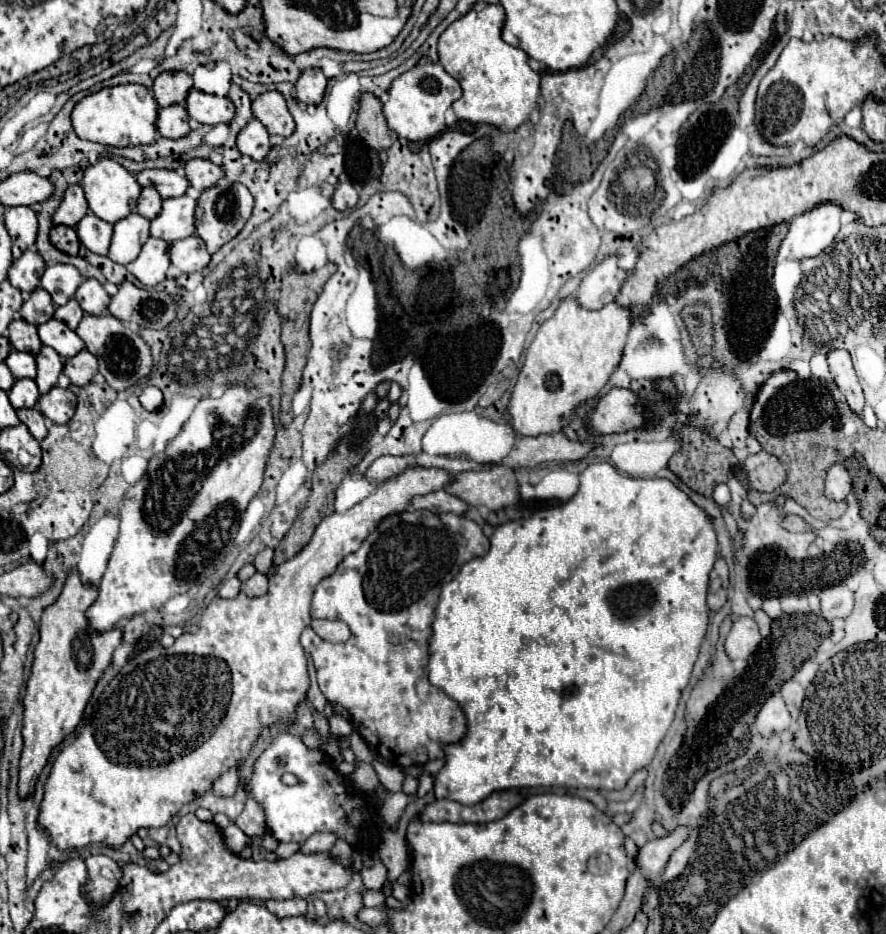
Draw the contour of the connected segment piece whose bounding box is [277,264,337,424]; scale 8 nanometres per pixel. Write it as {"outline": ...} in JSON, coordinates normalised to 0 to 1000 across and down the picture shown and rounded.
{"outline":[[[369,283],[365,285],[362,289],[356,289],[356,291],[349,291],[349,293],[335,293],[335,291],[326,291],[319,296],[319,302],[317,302],[317,317],[313,321],[313,336],[319,338],[317,340],[317,351],[319,351],[319,358],[317,358],[317,366],[319,366],[319,373],[322,373],[322,398],[319,398],[319,420],[317,420],[317,452],[322,454],[326,448],[328,448],[328,426],[331,422],[335,420],[337,415],[337,409],[340,409],[340,398],[342,398],[342,392],[344,392],[344,379],[351,370],[349,366],[349,336],[351,336],[351,328],[356,325],[356,319],[360,317],[360,310],[365,310],[369,298],[378,291],[378,283]]]}

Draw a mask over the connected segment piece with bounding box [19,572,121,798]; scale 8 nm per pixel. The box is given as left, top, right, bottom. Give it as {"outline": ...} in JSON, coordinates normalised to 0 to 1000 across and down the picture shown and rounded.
{"outline":[[[87,612],[78,615],[67,642],[51,651],[44,668],[46,685],[40,694],[37,717],[30,728],[26,747],[26,805],[21,816],[21,852],[33,854],[40,848],[40,837],[51,822],[58,803],[69,797],[91,773],[96,756],[121,717],[130,694],[137,690],[137,675],[109,679],[98,670],[96,655],[107,645],[107,627],[94,627]]]}

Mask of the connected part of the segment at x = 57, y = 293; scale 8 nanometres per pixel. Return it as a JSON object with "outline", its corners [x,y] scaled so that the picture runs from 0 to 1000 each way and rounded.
{"outline":[[[78,283],[53,285],[46,296],[46,306],[58,315],[64,328],[76,325],[82,319],[85,310],[91,306],[91,302],[94,302],[91,293],[87,291],[85,285]]]}

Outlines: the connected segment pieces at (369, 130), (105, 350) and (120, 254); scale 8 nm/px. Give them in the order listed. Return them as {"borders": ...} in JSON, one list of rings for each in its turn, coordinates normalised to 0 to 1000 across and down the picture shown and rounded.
{"borders":[[[[416,99],[407,103],[407,113],[403,120],[403,141],[412,150],[412,154],[426,163],[439,161],[441,156],[439,137],[432,124],[432,111]]],[[[98,336],[98,338],[94,338],[94,343],[87,351],[87,358],[96,366],[98,375],[112,385],[112,398],[116,400],[116,405],[121,407],[121,411],[128,418],[139,420],[139,418],[157,411],[159,407],[164,407],[170,400],[170,394],[173,394],[170,373],[166,370],[166,366],[159,360],[148,355],[132,340],[128,340],[123,336],[119,336],[119,338]]],[[[146,229],[143,233],[134,236],[128,248],[123,276],[132,283],[146,283],[157,274],[159,263],[168,255],[168,236],[159,229]]]]}

